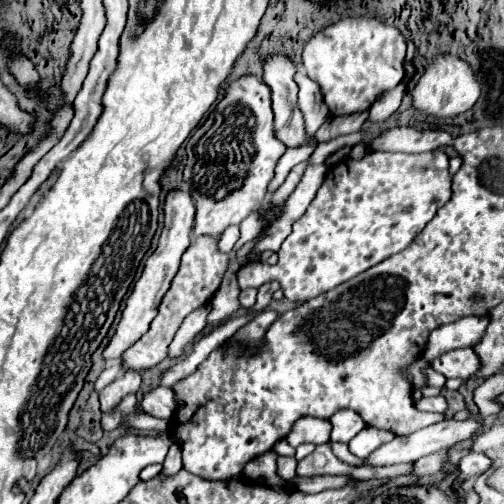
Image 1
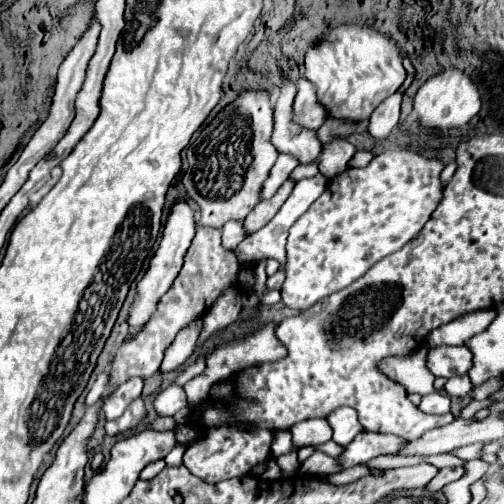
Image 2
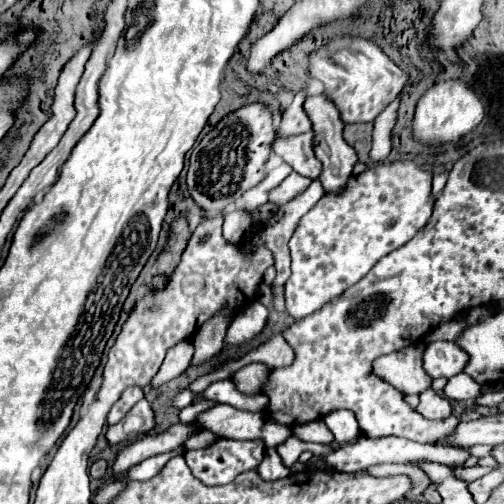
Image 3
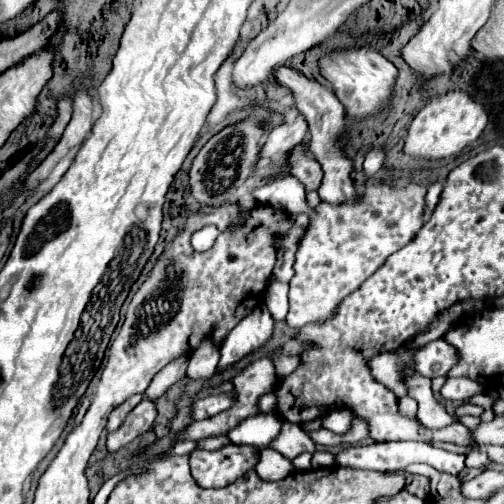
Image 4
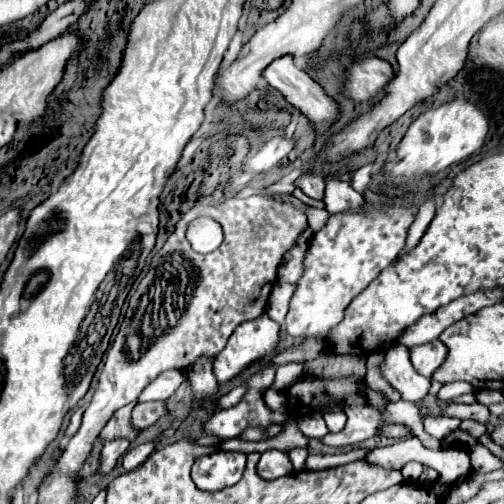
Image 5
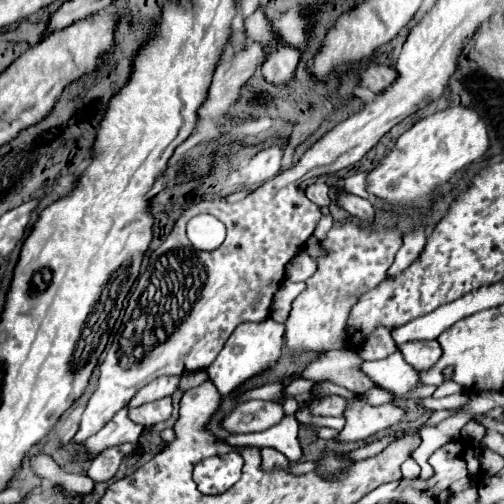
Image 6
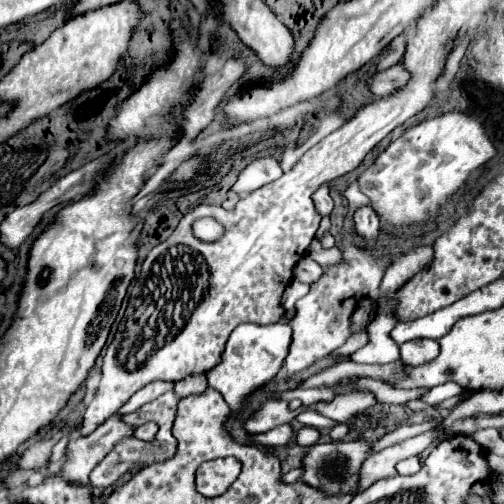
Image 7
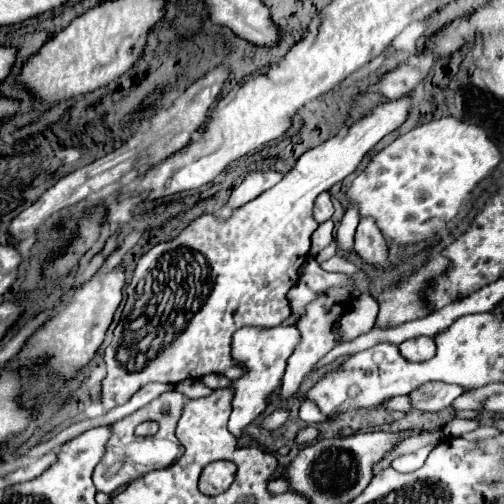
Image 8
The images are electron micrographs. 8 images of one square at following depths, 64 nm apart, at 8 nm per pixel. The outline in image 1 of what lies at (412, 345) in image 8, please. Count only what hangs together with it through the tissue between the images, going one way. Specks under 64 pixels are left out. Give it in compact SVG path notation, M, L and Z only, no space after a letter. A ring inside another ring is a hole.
M462 348L462 350L452 350L442 354L440 358L430 362L432 368L436 368L436 372L444 374L446 378L460 378L460 380L468 380L472 376L476 376L476 372L480 370L480 358L472 348Z

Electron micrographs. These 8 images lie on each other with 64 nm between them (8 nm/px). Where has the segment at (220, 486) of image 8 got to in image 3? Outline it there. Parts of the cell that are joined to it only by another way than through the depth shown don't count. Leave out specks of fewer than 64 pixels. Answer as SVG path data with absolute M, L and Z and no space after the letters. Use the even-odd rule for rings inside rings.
M218 438L212 446L200 448L200 450L188 450L184 454L184 460L192 474L204 482L206 486L218 486L232 482L238 474L256 470L264 458L264 442L262 440L232 440L232 438Z

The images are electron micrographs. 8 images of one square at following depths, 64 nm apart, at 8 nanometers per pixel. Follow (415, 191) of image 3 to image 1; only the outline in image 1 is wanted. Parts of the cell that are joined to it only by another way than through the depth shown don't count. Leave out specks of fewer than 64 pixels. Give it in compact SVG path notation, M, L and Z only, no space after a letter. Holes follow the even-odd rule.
M444 150L422 154L370 152L360 160L346 156L334 166L336 168L326 172L324 182L304 216L292 224L290 236L278 250L278 262L274 266L268 262L254 264L252 268L238 272L238 284L242 288L260 288L266 282L276 280L284 288L284 296L292 302L304 302L324 294L360 272L380 264L388 256L404 250L452 196L452 174L448 170L448 154Z

